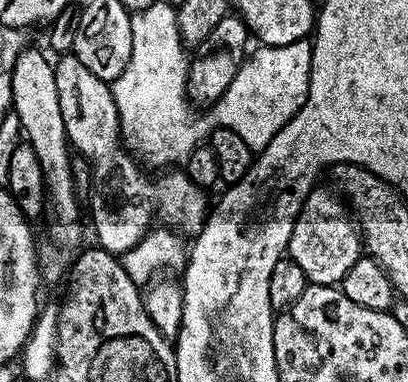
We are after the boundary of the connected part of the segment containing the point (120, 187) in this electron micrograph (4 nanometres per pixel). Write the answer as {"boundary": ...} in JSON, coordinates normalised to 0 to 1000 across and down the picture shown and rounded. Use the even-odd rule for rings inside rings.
{"boundary":[[[181,141],[147,144],[142,157],[145,168],[132,170],[135,212],[164,364],[172,385],[223,419],[233,437],[223,450],[223,586],[243,626],[235,628],[240,647],[275,665],[314,660],[373,594],[377,555],[390,563],[392,589],[431,610],[493,605],[512,552],[510,505],[483,490],[449,445],[409,445],[402,461],[368,471],[297,374],[292,291],[275,233],[240,209]]]}

